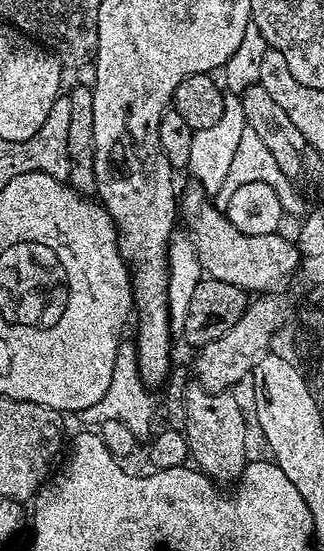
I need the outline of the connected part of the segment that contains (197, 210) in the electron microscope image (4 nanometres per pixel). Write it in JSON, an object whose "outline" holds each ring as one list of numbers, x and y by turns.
{"outline":[[193,190,180,198,181,219,190,220,188,235,194,241,202,271,211,280,228,282,243,288,248,294,265,294,283,287,282,283,300,268,297,243,285,240,282,234,256,234,248,236,236,230,225,211,213,208,201,191]]}

